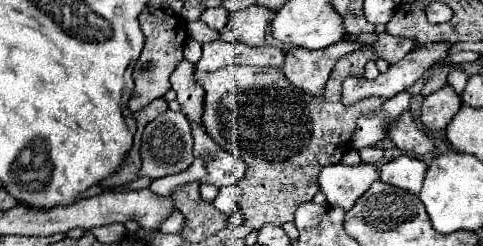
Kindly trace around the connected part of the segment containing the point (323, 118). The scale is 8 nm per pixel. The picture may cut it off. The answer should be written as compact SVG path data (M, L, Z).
M384 32L372 48L360 48L332 68L324 94L310 96L296 90L280 68L252 68L252 66L226 66L216 72L196 70L196 80L206 90L202 124L206 134L224 150L244 158L248 170L238 186L242 190L240 210L244 214L244 226L260 230L264 224L286 224L294 220L296 208L312 200L320 190L318 172L322 166L340 162L342 154L350 148L350 138L356 130L356 120L376 108L382 100L372 96L352 106L342 104L342 82L346 76L362 76L364 66L370 60L384 58L388 64L402 60L412 48L414 40L394 38Z

